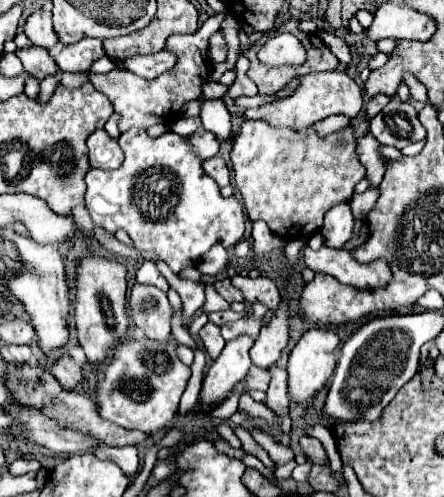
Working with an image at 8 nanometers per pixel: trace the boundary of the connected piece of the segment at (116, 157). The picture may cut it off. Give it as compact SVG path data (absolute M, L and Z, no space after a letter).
M96 130L88 138L90 148L90 166L92 168L120 168L124 154L114 138L106 134L106 130Z

